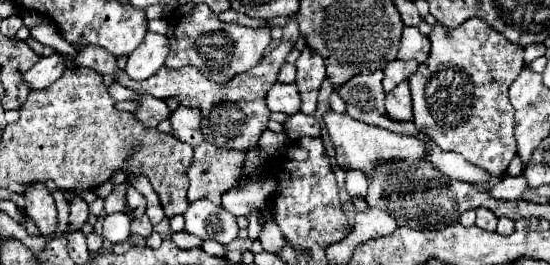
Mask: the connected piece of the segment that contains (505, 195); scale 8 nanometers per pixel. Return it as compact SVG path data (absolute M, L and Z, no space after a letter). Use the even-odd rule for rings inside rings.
M505 175L505 179L501 183L497 183L495 187L489 187L489 195L493 199L519 199L521 193L529 189L525 185L525 177L519 175L519 177L511 177L511 175Z

